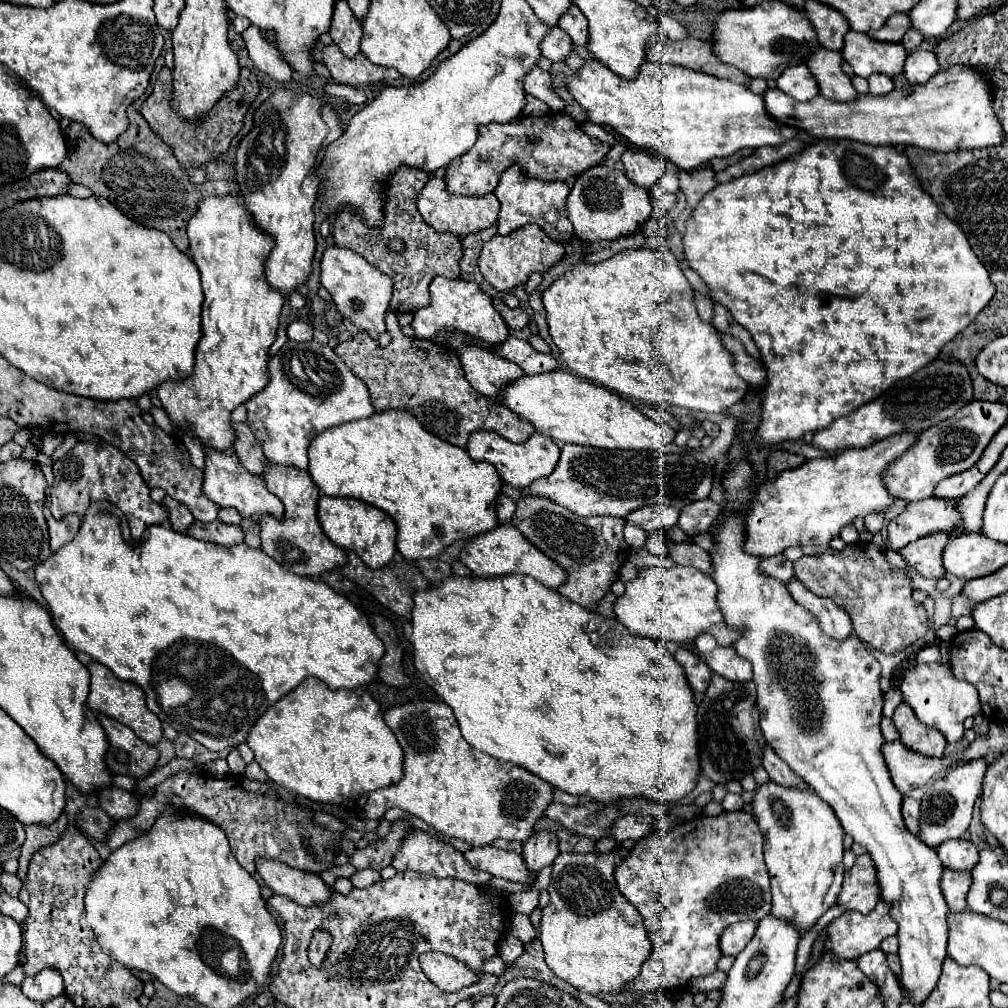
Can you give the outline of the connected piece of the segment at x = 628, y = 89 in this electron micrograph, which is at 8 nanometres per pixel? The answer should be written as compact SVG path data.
M589 58L567 88L587 110L591 122L609 126L635 148L665 156L685 172L715 158L727 158L743 148L779 146L801 134L799 128L771 118L763 96L749 88L675 64L645 62L639 78L629 82Z

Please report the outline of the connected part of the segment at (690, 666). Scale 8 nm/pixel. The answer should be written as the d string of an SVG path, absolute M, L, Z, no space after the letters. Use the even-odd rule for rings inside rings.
M679 648L675 652L675 660L685 670L685 676L687 676L687 682L689 682L691 690L695 694L703 694L707 690L709 678L711 678L711 670L707 668L707 664L699 656L695 656L695 654L691 654L691 652L683 650L683 648Z

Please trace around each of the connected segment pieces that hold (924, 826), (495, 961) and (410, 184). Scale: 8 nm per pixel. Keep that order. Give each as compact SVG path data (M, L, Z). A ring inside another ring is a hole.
M983 758L971 760L969 764L959 766L951 772L947 772L945 776L937 778L927 788L927 794L921 800L921 826L919 826L919 834L917 834L917 838L921 838L921 842L925 842L929 848L935 850L937 846L941 846L941 842L961 838L967 832L975 798L979 796L981 786L983 786L985 770L987 770L987 766L985 766Z
M493 956L493 958L489 958L489 960L483 962L483 970L491 972L495 976L501 976L505 972L505 964L503 964L503 960L499 956Z
M399 166L395 174L387 180L383 192L385 192L385 204L383 204L383 222L377 228L371 228L365 224L361 214L353 206L341 206L337 210L335 228L333 228L333 240L335 246L349 248L357 254L361 254L367 262L371 262L375 268L381 268L383 274L387 274L393 280L393 296L389 302L389 308L393 312L417 312L425 306L429 306L429 284L435 276L445 278L459 278L459 262L463 258L463 244L461 238L455 234L435 234L435 230L421 218L417 210L417 194L425 184L427 174L423 170L411 168L411 166ZM399 238L403 242L403 252L389 250L389 240Z

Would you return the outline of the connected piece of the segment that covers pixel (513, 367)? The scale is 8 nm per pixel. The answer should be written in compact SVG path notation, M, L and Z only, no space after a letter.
M473 344L457 350L457 356L461 358L461 366L465 370L467 382L479 394L495 400L499 396L501 386L523 376L523 370L515 362L505 360L495 352L487 352Z

